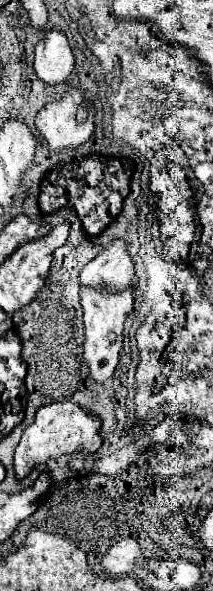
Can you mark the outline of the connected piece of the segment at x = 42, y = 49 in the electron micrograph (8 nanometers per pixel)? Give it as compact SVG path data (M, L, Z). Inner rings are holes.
M52 29L36 43L34 69L46 85L60 85L74 69L74 53L64 31Z

